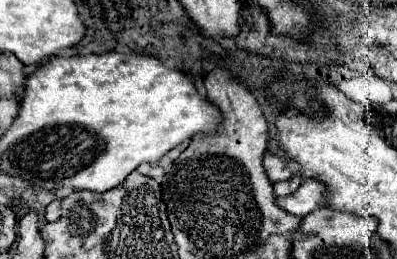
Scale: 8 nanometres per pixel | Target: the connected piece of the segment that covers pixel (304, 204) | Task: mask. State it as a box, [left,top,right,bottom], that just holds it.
[277,179,325,217]

